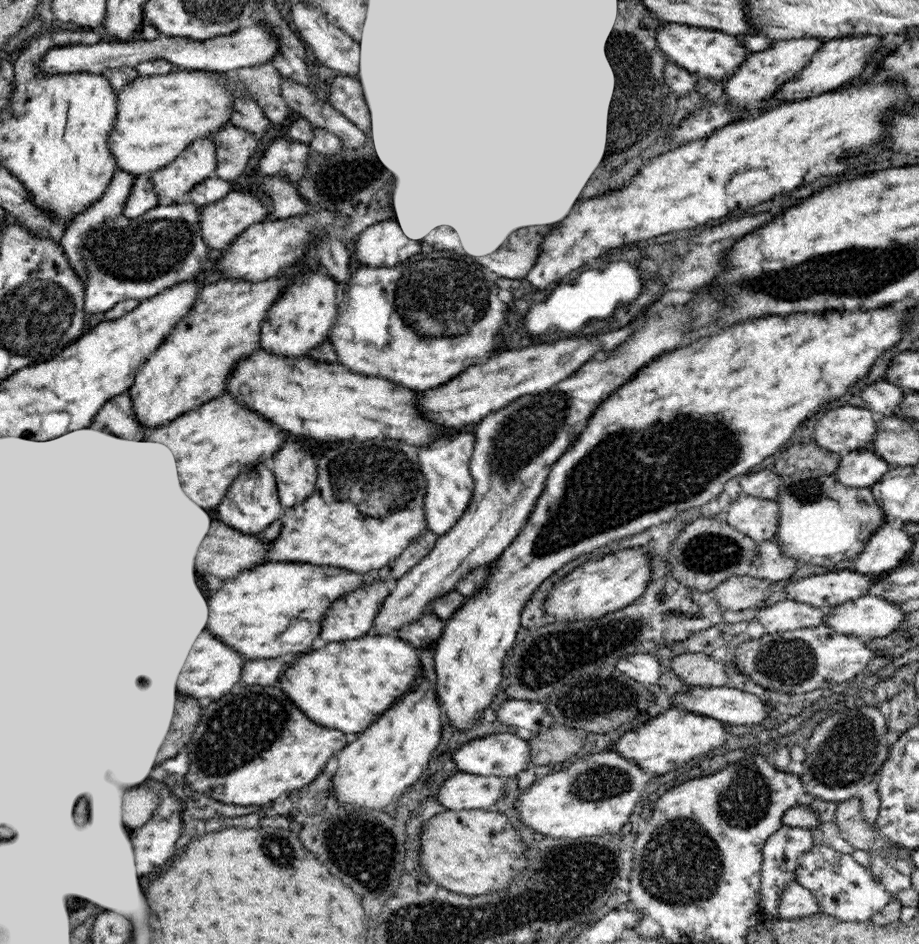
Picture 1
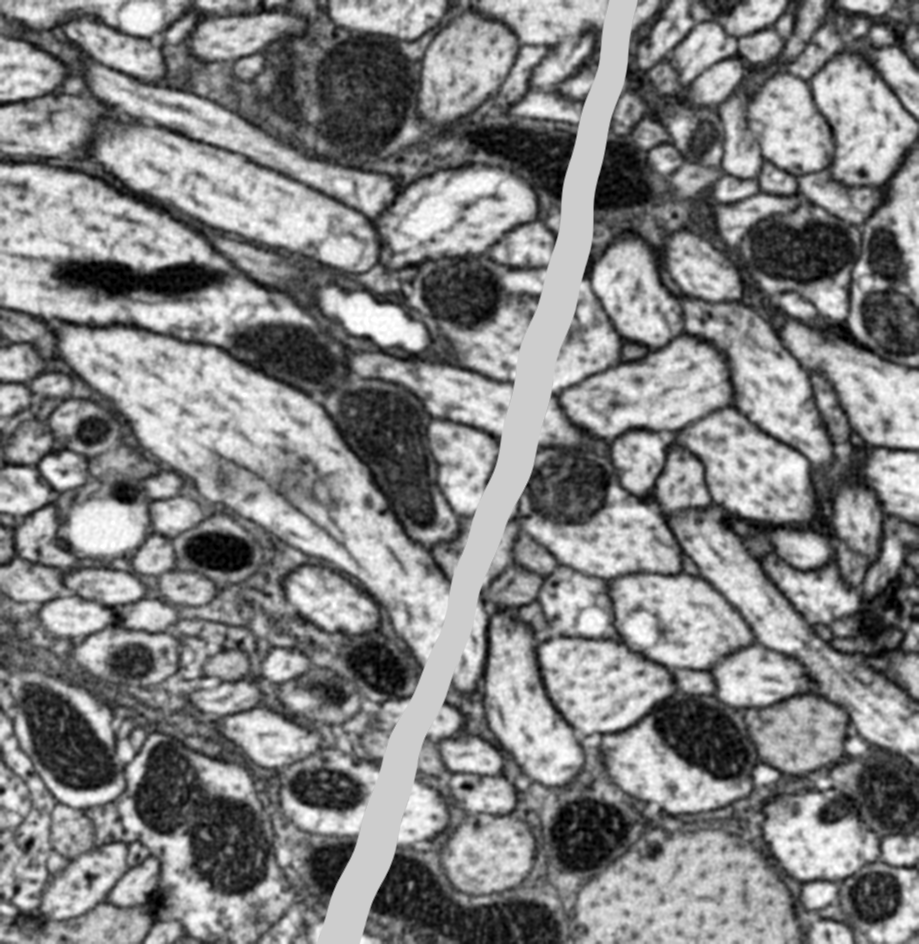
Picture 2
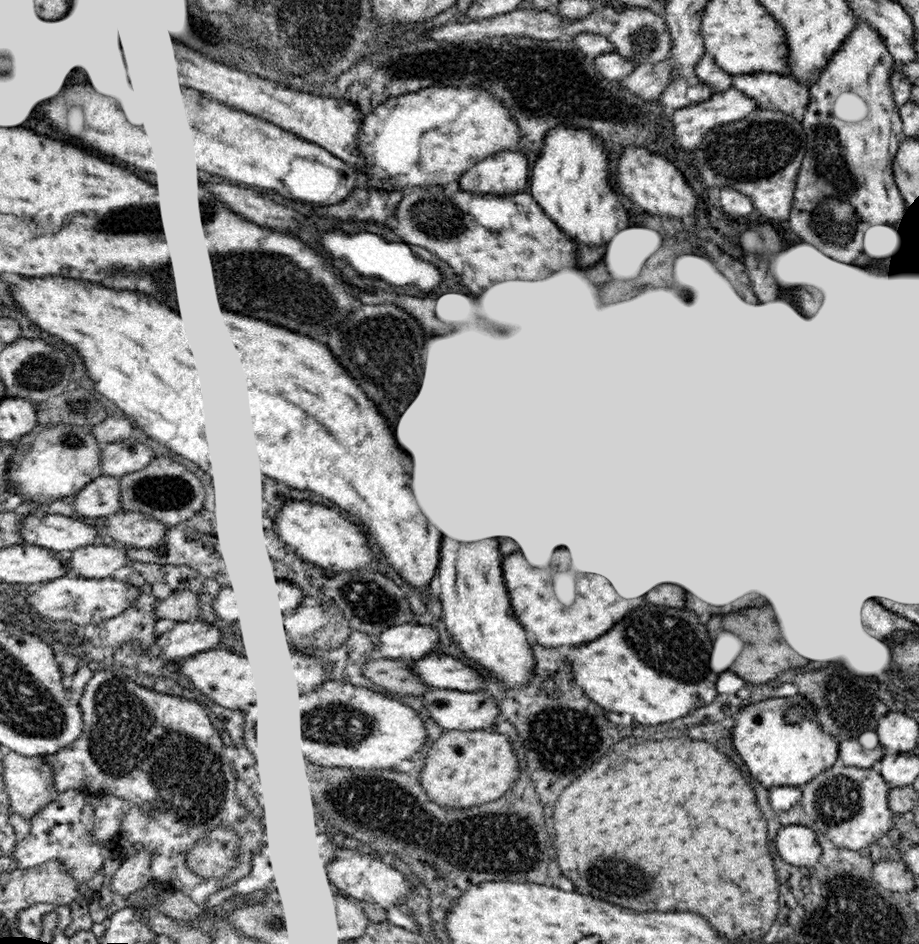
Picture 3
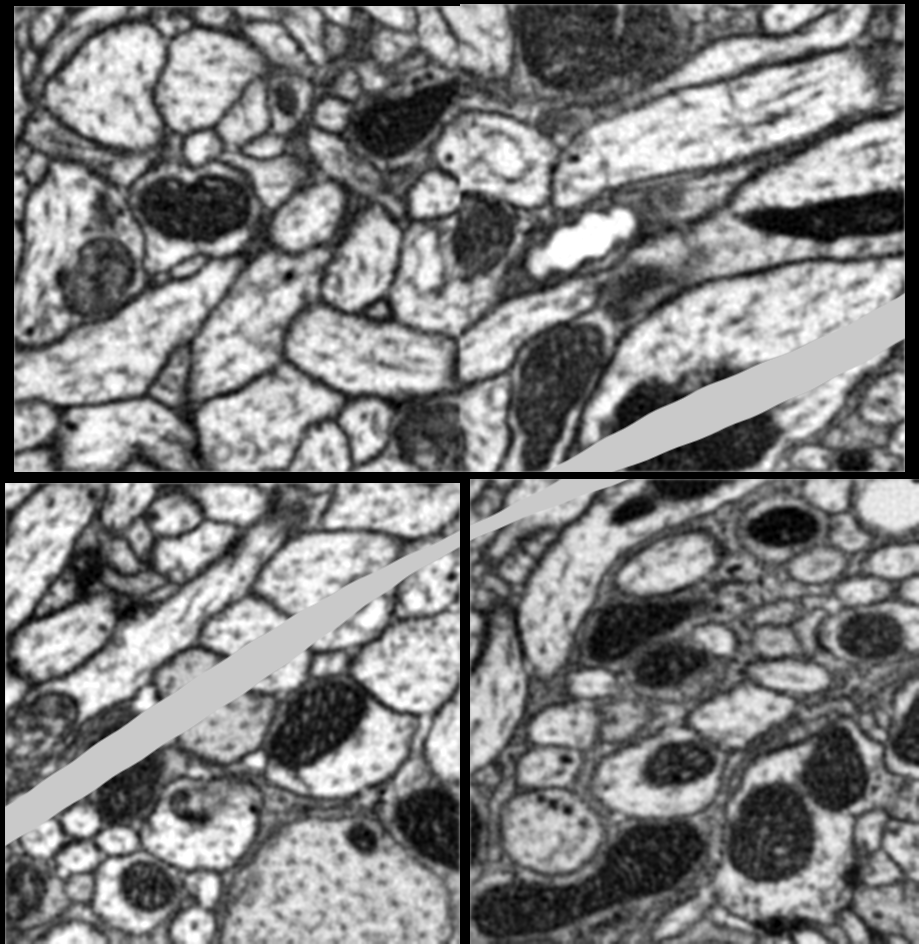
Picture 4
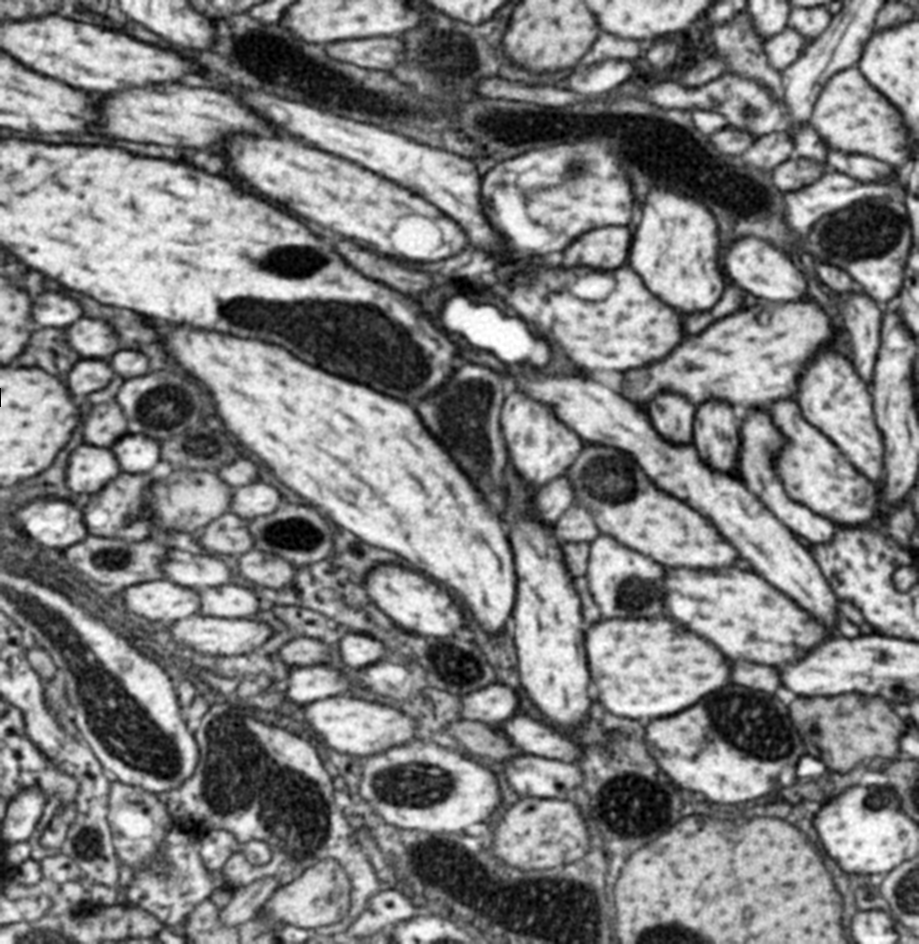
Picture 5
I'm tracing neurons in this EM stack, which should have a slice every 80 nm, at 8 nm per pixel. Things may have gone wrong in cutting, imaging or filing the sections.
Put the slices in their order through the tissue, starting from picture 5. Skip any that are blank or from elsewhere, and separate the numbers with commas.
5, 3, 2, 4, 1

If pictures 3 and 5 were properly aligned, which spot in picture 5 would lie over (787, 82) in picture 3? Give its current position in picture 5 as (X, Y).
(891, 170)

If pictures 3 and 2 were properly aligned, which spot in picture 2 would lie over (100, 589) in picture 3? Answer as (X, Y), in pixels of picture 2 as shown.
(163, 645)

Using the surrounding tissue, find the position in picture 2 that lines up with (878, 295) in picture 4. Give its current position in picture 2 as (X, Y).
(68, 357)

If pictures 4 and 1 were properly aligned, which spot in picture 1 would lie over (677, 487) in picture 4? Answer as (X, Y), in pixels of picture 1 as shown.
(596, 513)

